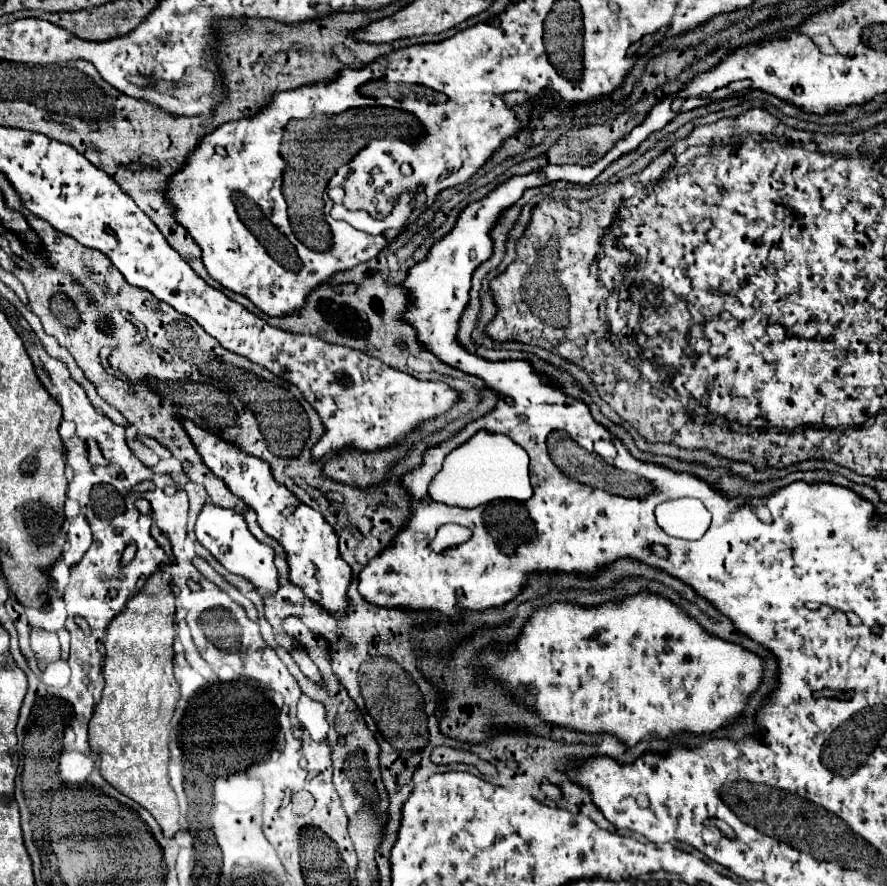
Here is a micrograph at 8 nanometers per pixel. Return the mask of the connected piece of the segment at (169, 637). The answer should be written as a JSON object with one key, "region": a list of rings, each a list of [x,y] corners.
{"region":[[[152,574],[144,588],[110,622],[106,630],[104,692],[88,724],[88,744],[100,758],[100,774],[118,792],[144,806],[170,838],[178,832],[178,802],[168,782],[168,734],[174,706],[180,698],[172,674],[174,594],[162,574]]]}

